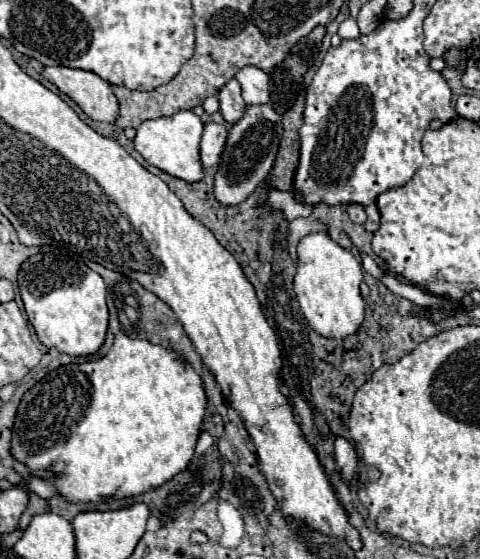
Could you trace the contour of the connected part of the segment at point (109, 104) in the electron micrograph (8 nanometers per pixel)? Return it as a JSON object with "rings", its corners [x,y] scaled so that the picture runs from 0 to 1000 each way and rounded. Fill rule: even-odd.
{"rings":[[[92,118],[83,132],[150,175],[192,215],[238,218],[246,204],[246,179],[233,168],[233,154],[196,129],[138,118]]]}

